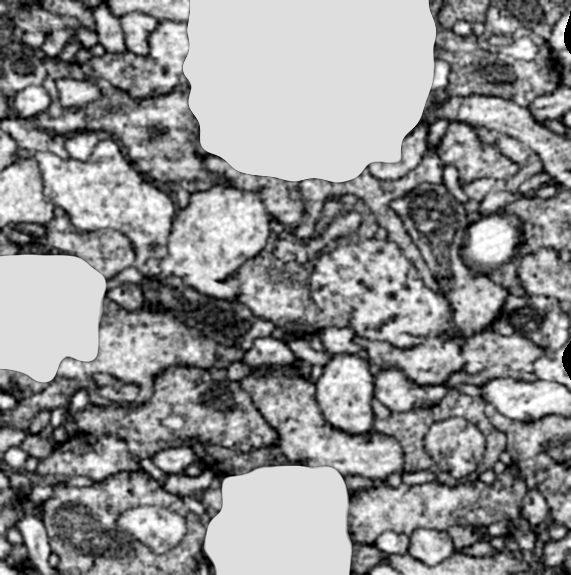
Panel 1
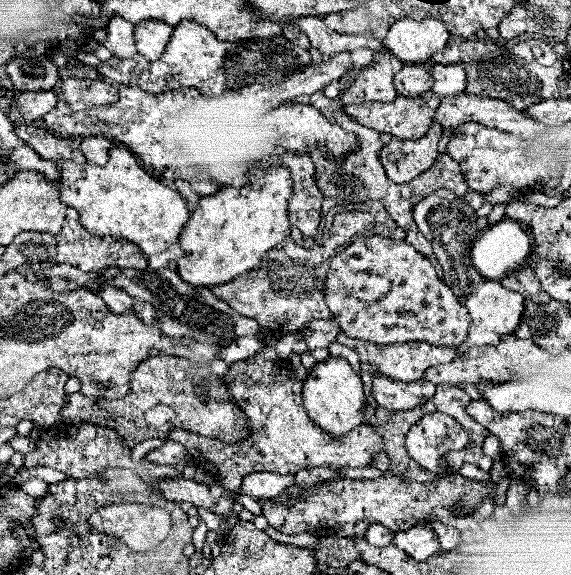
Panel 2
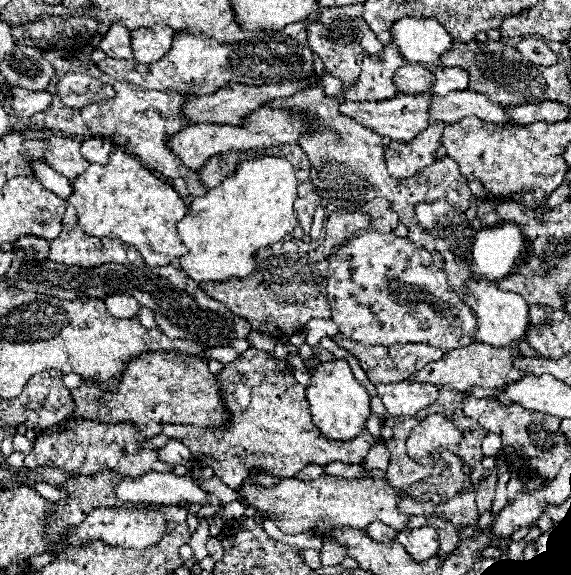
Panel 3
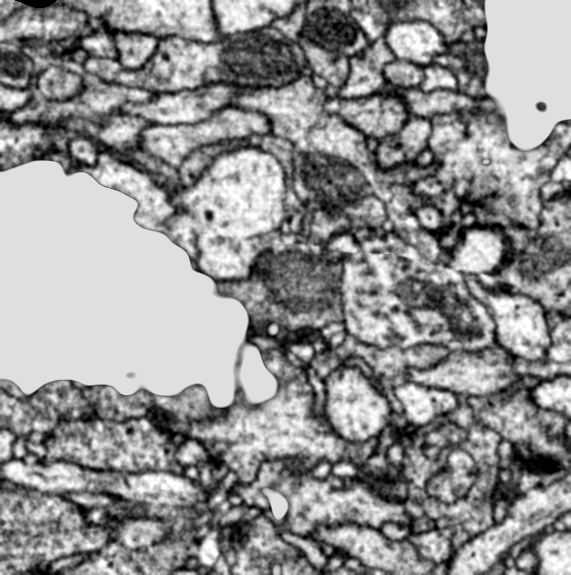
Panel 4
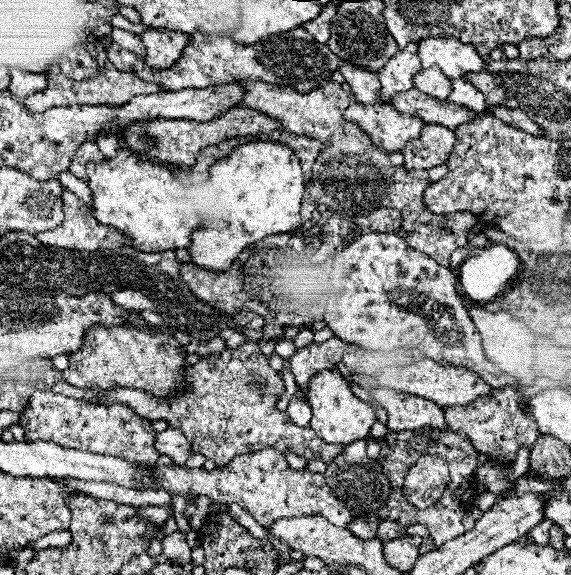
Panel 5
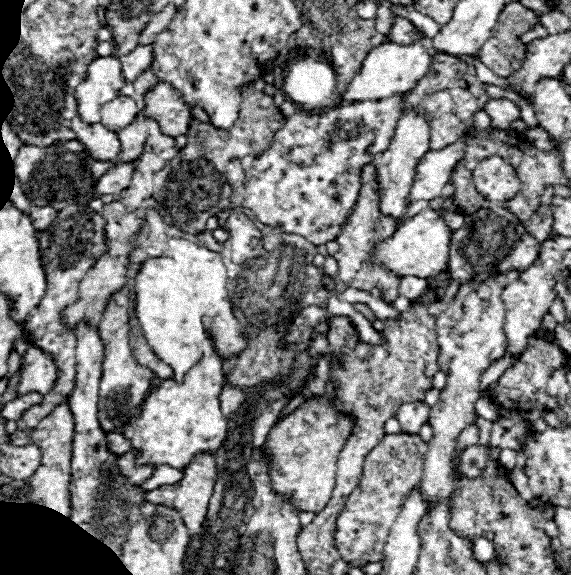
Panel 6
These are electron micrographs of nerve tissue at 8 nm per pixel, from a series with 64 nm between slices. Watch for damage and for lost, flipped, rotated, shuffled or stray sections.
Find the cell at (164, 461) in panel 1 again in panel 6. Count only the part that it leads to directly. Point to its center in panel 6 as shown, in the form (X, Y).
(411, 417)

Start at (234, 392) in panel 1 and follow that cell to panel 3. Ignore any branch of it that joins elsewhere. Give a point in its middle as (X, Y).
(155, 388)

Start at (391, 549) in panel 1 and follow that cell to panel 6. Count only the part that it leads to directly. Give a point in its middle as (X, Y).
(492, 241)

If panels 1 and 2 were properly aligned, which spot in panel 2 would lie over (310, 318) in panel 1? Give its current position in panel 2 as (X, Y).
(296, 314)

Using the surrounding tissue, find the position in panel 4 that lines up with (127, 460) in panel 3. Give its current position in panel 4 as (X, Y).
(140, 462)

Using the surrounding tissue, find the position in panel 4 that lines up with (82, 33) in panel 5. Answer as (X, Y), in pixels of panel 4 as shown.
(52, 45)

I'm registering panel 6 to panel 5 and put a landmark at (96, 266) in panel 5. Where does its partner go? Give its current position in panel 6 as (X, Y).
(231, 480)

